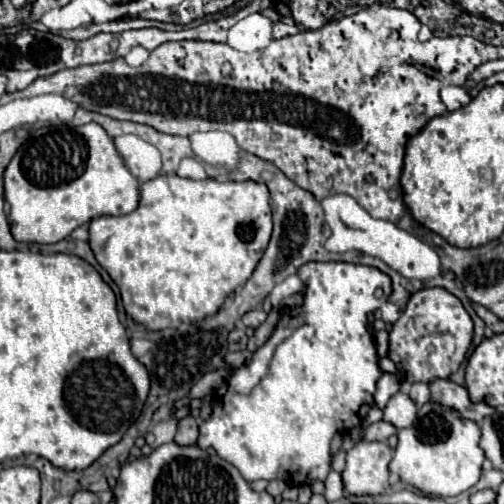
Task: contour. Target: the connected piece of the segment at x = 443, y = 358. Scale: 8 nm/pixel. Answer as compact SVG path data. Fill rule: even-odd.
M422 288L410 296L402 316L392 324L388 358L396 364L396 376L404 384L450 378L466 358L472 334L472 318L454 294L444 288Z

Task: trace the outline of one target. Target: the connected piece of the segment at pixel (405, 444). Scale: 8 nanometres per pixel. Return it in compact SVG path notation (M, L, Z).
M428 402L418 410L416 422L398 432L398 446L394 450L390 470L396 472L406 484L416 486L424 494L440 498L458 496L480 480L484 452L478 442L478 424L462 418L454 408Z

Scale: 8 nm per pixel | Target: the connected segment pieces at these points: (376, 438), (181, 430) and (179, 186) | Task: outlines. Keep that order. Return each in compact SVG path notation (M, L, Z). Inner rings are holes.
M380 420L380 422L370 424L370 426L366 428L364 440L368 440L368 442L386 442L386 440L388 440L392 434L396 434L396 432L398 432L398 430L396 430L394 424Z
M186 416L178 420L178 432L176 432L174 442L182 446L190 446L190 444L196 444L196 438L198 438L198 424L194 422L194 418Z
M162 174L146 184L140 186L140 204L134 212L126 214L126 216L100 216L94 218L90 222L90 248L98 260L98 264L108 272L108 276L114 280L114 284L120 288L120 296L122 296L122 304L126 314L146 326L148 330L162 330L162 328L178 328L182 322L196 322L196 320L204 320L206 316L212 316L220 310L220 306L224 304L224 300L238 288L242 286L254 272L258 260L262 258L268 240L272 234L272 212L270 212L270 192L264 184L258 182L216 182L212 178L208 180L188 180L188 178L180 178L176 174Z

